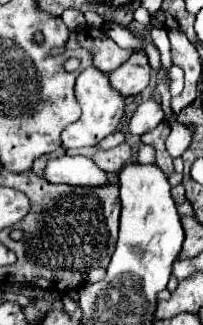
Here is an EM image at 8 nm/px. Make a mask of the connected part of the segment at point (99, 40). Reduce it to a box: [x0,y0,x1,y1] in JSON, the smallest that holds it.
[66,28,132,74]

